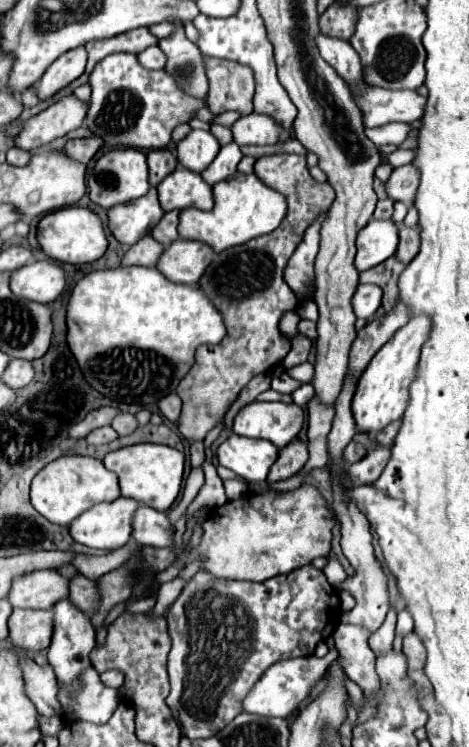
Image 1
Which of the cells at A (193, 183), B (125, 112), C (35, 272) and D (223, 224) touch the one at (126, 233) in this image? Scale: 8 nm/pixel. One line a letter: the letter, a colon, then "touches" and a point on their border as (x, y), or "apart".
A: touches (158, 200)
B: apart
C: apart
D: apart

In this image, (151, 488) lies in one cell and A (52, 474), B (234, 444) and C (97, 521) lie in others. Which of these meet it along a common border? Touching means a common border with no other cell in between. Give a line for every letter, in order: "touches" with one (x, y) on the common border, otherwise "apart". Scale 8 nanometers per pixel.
A: touches (114, 473)
B: apart
C: touches (130, 498)

